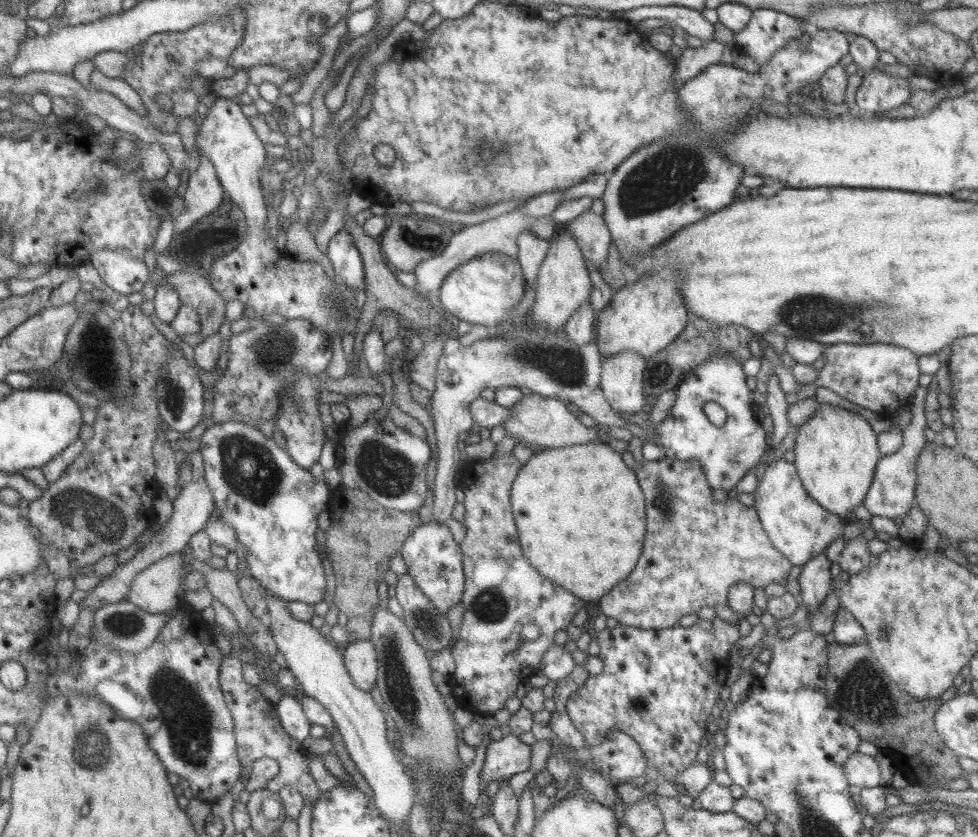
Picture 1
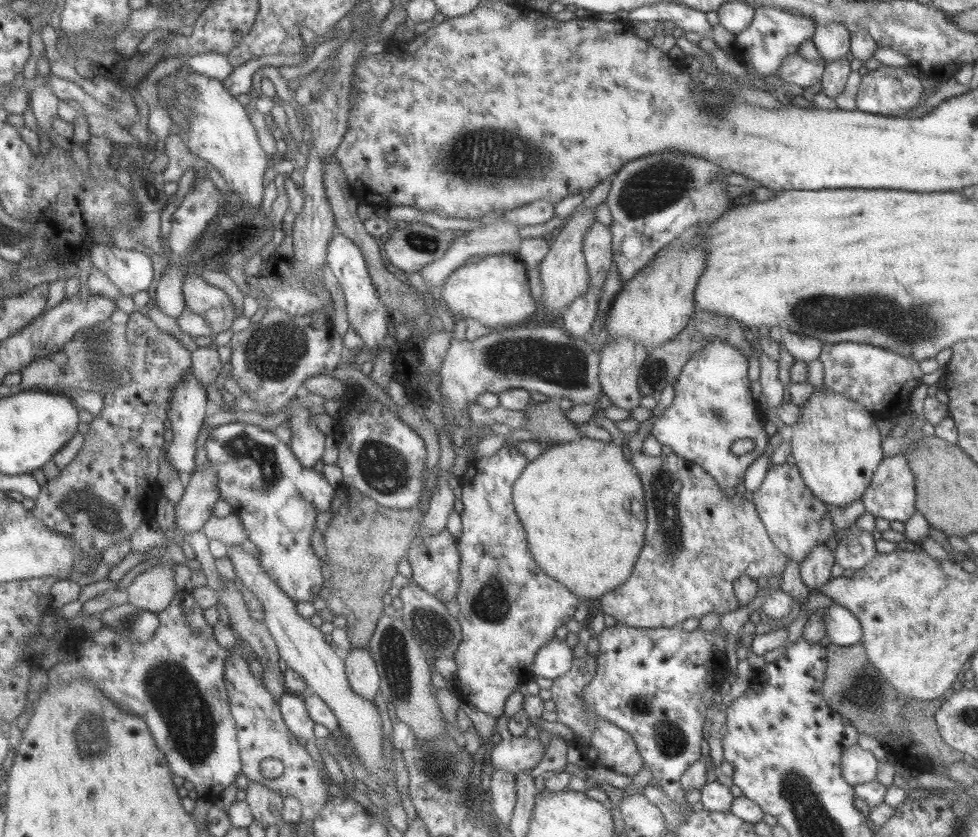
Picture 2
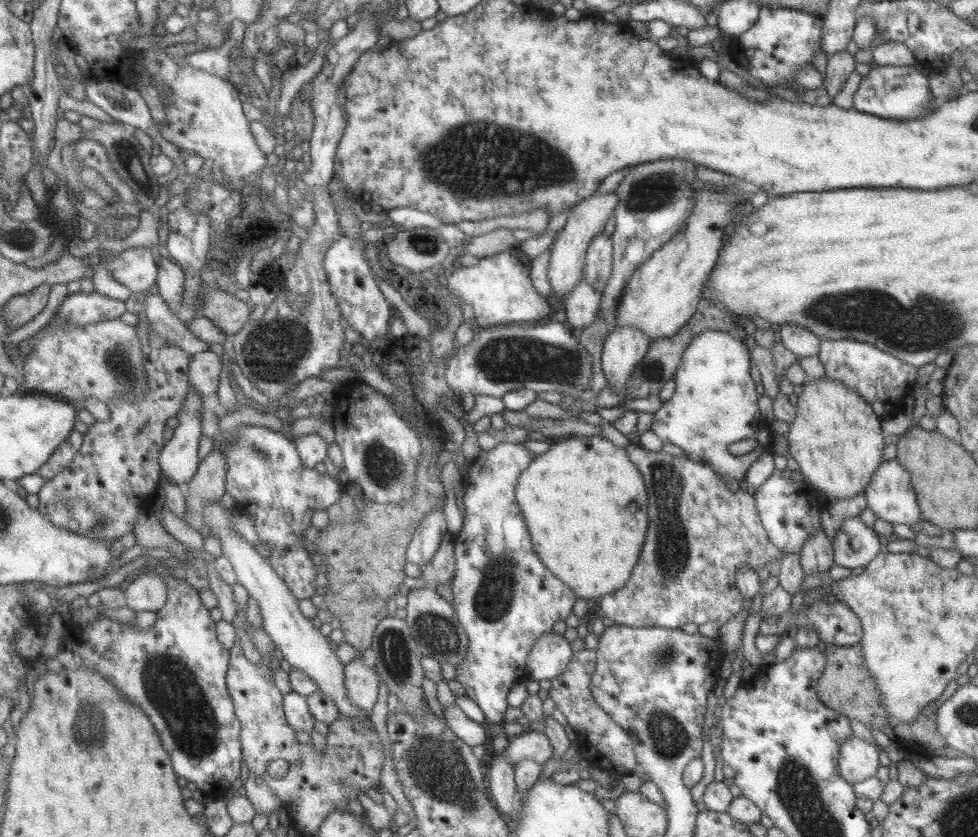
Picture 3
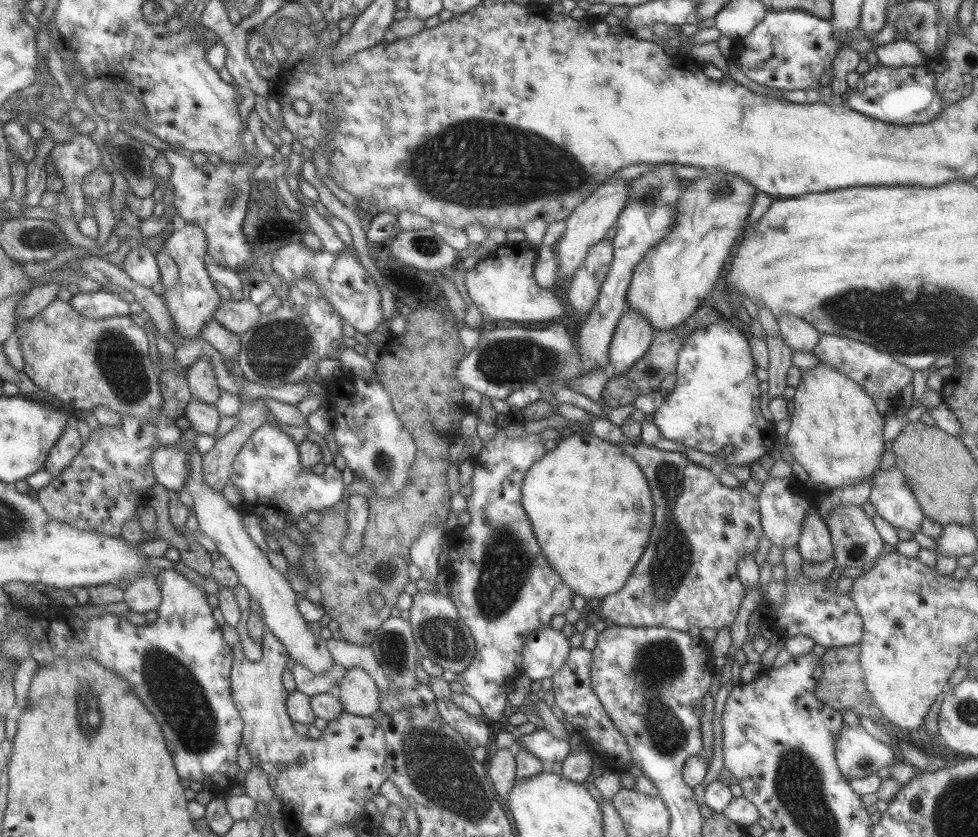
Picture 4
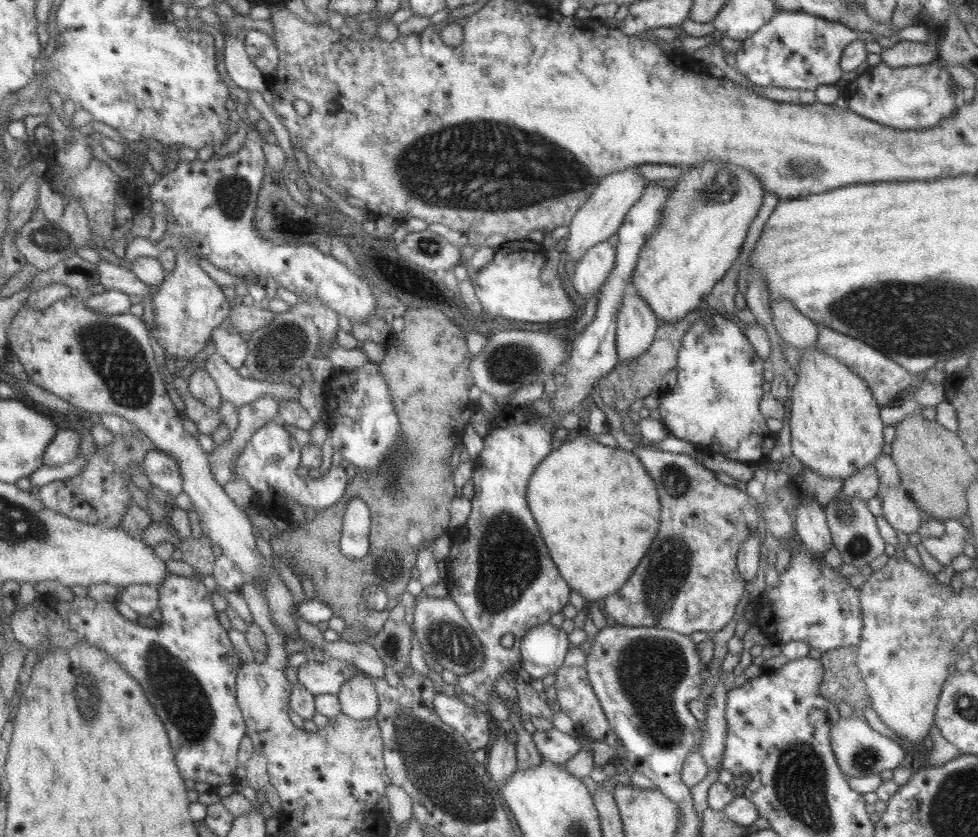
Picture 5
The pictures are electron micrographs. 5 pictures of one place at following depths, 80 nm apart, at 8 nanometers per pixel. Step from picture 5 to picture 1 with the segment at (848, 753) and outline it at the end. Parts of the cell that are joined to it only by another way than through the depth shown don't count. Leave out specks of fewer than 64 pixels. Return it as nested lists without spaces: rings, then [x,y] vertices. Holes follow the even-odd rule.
[[[855,751],[843,765],[846,781],[857,788],[869,788],[883,784],[874,757]]]

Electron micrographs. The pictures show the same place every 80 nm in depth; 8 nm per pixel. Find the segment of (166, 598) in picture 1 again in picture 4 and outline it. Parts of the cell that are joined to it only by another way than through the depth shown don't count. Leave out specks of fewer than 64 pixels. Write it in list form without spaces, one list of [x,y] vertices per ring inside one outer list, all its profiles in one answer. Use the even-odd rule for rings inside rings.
[[[154,577],[136,578],[122,587],[123,602],[133,613],[145,614],[160,606],[161,592]]]

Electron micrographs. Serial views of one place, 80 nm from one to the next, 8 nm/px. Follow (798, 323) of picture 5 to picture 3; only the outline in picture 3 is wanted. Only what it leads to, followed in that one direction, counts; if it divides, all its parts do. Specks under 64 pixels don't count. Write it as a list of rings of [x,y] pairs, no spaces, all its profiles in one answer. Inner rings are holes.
[[[789,322],[781,324],[776,336],[779,343],[795,354],[796,358],[807,358],[818,354],[820,340],[799,325],[795,326]]]

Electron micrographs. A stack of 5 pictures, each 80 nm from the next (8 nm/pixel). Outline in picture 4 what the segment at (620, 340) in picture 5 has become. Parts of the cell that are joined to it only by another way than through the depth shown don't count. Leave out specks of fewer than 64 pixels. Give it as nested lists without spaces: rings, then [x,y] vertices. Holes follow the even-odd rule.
[[[626,309],[611,335],[606,352],[606,370],[609,376],[621,374],[647,352],[654,339],[650,322],[638,312]]]

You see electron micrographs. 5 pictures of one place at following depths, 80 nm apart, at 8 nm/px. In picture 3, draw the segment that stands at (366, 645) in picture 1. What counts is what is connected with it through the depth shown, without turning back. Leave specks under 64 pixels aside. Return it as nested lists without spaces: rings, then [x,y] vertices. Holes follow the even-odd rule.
[[[353,657],[344,667],[344,688],[347,700],[351,701],[356,707],[369,711],[378,698],[379,679],[374,667],[368,666],[363,657]]]

